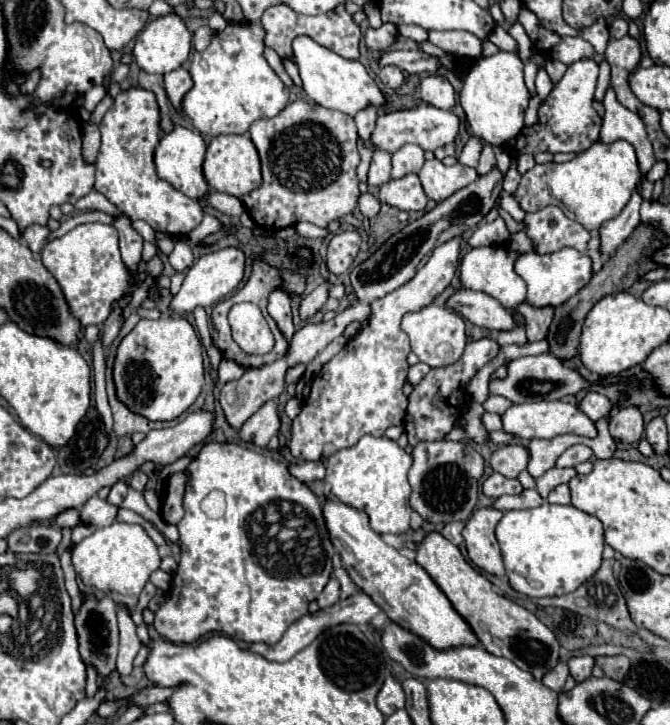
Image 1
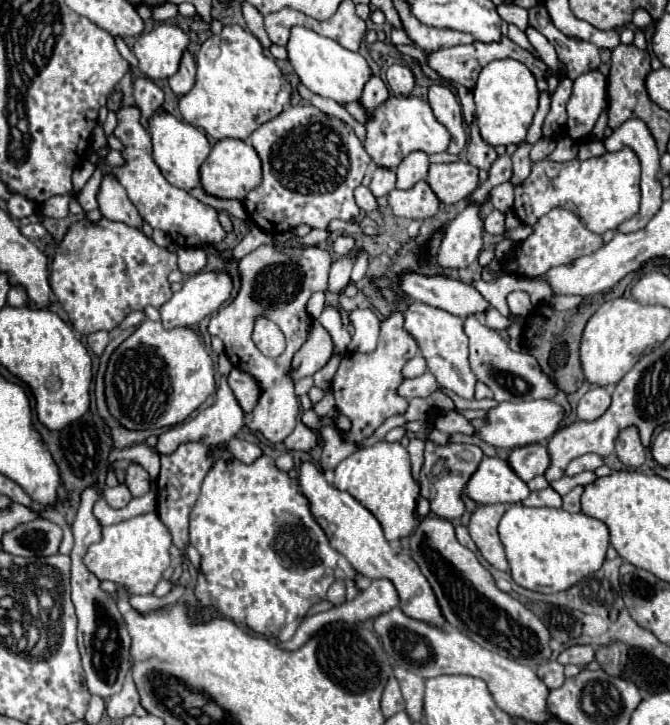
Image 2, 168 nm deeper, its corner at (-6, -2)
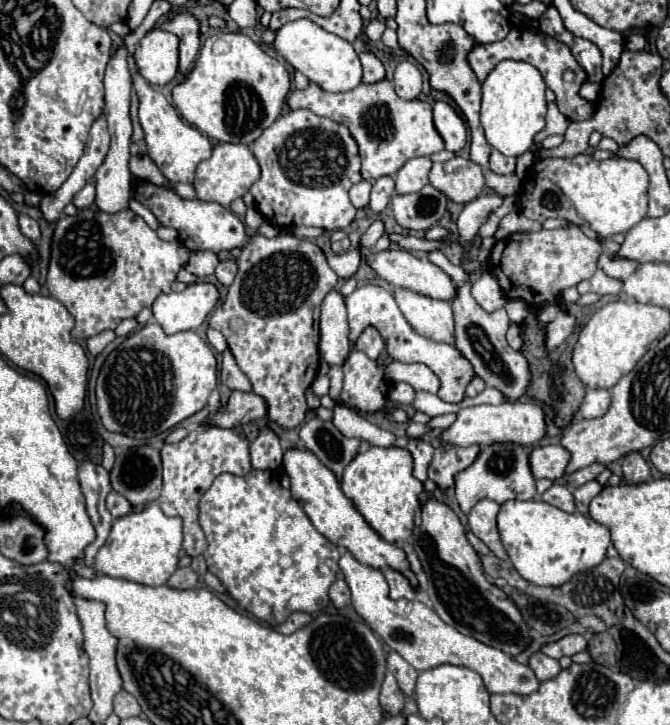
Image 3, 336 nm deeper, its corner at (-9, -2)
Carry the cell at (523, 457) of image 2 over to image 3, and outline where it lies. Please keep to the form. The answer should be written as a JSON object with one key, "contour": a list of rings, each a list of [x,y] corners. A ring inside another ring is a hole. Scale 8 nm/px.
{"contour":[[[538,446],[530,452],[530,466],[534,478],[558,480],[570,462],[570,452],[564,446]]]}

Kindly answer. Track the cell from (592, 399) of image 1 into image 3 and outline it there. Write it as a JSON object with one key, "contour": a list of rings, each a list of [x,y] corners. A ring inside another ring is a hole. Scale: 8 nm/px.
{"contour":[[[588,390],[584,396],[584,402],[580,406],[580,416],[582,418],[600,418],[606,414],[610,402],[612,402],[610,390]]]}

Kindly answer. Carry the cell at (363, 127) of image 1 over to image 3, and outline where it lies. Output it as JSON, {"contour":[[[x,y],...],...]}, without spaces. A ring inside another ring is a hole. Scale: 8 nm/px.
{"contour":[[[360,52],[358,58],[360,58],[362,70],[364,70],[362,82],[368,82],[368,84],[370,84],[370,82],[378,82],[378,80],[382,80],[382,78],[386,76],[384,66],[382,66],[382,62],[378,60],[376,54],[372,54],[372,52]]]}

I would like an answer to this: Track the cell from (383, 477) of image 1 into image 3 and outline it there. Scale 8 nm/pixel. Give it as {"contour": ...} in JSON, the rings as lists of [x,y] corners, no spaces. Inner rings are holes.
{"contour":[[[364,448],[346,466],[342,476],[342,492],[352,500],[356,510],[386,542],[404,542],[414,528],[414,512],[422,482],[412,476],[412,454],[406,448]]]}

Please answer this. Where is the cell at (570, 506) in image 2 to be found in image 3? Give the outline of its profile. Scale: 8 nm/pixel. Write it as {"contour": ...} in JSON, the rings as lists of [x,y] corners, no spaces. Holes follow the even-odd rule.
{"contour":[[[596,480],[594,482],[586,482],[584,486],[580,486],[580,488],[576,488],[574,490],[574,498],[576,498],[576,508],[578,508],[578,512],[580,514],[584,514],[584,516],[588,516],[588,504],[592,502],[592,498],[594,496],[598,496],[600,492],[602,492],[602,484],[598,484]]]}

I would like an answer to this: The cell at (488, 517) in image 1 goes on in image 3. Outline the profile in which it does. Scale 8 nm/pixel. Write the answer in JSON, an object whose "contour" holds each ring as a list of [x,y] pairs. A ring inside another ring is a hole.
{"contour":[[[480,500],[472,512],[468,514],[468,528],[500,558],[506,560],[506,550],[500,542],[498,528],[496,528],[496,514],[500,510],[500,504],[492,500]]]}

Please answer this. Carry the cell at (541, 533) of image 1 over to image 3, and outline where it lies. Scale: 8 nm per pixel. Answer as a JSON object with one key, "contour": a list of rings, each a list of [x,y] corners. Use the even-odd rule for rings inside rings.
{"contour":[[[510,500],[500,506],[498,532],[520,576],[538,586],[562,586],[574,574],[602,562],[610,530],[588,516],[568,514],[542,500]]]}

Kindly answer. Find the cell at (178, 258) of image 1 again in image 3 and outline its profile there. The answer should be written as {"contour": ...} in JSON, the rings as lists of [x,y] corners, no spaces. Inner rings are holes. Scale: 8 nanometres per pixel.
{"contour":[[[192,252],[190,262],[186,264],[186,270],[196,274],[198,278],[214,274],[214,268],[218,266],[218,256],[214,252]]]}

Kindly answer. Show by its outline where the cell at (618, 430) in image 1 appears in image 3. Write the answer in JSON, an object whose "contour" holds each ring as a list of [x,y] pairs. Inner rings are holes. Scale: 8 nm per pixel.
{"contour":[[[632,452],[624,458],[622,472],[624,472],[626,484],[642,484],[650,478],[650,466],[646,464],[646,460],[638,452]]]}

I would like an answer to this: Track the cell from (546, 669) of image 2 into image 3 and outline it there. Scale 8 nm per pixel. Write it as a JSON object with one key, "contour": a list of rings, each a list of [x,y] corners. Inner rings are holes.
{"contour":[[[534,652],[530,658],[528,658],[528,666],[534,670],[536,678],[538,680],[548,680],[548,678],[554,678],[562,668],[558,664],[558,660],[542,654],[542,652]]]}

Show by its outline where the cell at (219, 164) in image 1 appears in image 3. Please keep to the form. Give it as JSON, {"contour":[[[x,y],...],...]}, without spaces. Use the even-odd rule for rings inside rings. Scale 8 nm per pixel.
{"contour":[[[220,142],[214,146],[212,156],[198,164],[196,178],[194,178],[194,190],[200,200],[212,200],[228,208],[230,202],[236,198],[242,198],[258,178],[260,178],[260,166],[248,146]]]}

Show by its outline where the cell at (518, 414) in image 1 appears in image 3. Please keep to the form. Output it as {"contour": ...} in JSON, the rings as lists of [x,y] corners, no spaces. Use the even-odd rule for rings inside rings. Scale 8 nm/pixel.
{"contour":[[[508,402],[508,404],[480,404],[460,408],[456,412],[456,422],[448,426],[440,440],[454,446],[472,446],[472,444],[496,444],[496,442],[514,442],[522,446],[532,446],[540,442],[546,434],[544,412],[534,402]]]}

